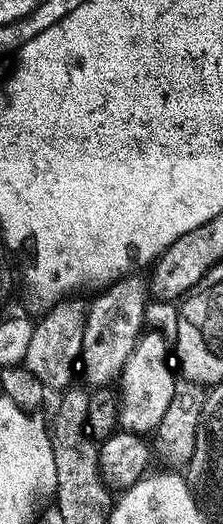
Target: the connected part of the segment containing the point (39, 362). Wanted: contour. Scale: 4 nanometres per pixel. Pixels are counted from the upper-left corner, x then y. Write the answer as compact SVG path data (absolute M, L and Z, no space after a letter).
M67 301L56 304L46 312L43 320L36 322L32 329L29 349L25 352L22 366L27 368L48 392L63 393L72 386L71 378L77 375L77 364L83 353L83 330L85 329L84 304Z

